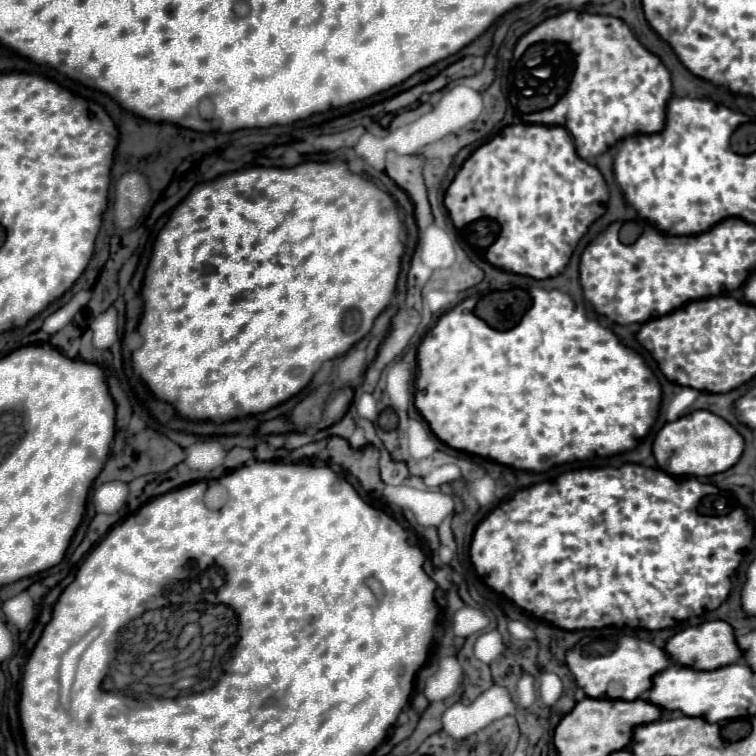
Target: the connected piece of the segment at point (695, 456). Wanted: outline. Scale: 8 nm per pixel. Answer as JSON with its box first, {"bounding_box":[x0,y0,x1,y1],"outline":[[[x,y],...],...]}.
{"bounding_box":[653,411,743,477],"outline":[[[693,411],[677,421],[665,423],[653,441],[653,457],[669,475],[711,477],[723,473],[737,463],[743,453],[743,437],[721,417],[709,411]]]}

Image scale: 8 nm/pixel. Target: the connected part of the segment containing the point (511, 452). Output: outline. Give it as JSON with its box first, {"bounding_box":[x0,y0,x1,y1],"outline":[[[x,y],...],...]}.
{"bounding_box":[415,289,661,473],"outline":[[[531,289],[529,295],[531,295],[529,309],[525,309],[525,313],[517,321],[517,325],[513,325],[507,331],[491,329],[487,323],[477,319],[473,315],[473,311],[469,311],[465,305],[457,305],[439,317],[435,327],[425,335],[425,339],[421,341],[421,345],[417,349],[417,365],[419,365],[417,381],[415,381],[415,387],[417,387],[415,407],[417,407],[417,411],[431,425],[431,431],[449,447],[459,449],[459,451],[467,451],[473,455],[481,455],[481,457],[491,457],[497,463],[503,463],[503,465],[509,465],[509,467],[521,469],[521,471],[531,471],[531,473],[543,473],[549,467],[563,465],[569,461],[591,459],[585,455],[591,455],[593,451],[597,451],[595,455],[609,457],[609,455],[617,455],[617,453],[631,449],[633,447],[631,443],[635,443],[635,439],[645,437],[647,431],[651,429],[655,417],[657,417],[657,409],[661,403],[661,387],[659,387],[657,377],[645,365],[645,361],[635,351],[621,345],[619,339],[609,329],[605,329],[597,321],[587,319],[585,309],[575,305],[567,293],[561,293],[557,289],[551,289],[551,291]]]}

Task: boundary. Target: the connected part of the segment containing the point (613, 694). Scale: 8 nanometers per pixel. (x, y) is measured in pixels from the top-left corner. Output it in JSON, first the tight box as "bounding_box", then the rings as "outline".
{"bounding_box":[565,637,671,701],"outline":[[[619,637],[617,643],[597,641],[595,645],[583,641],[583,655],[581,647],[577,645],[565,653],[565,663],[587,697],[635,701],[647,691],[647,687],[651,687],[651,675],[663,671],[663,667],[667,667],[671,661],[667,659],[667,655],[663,655],[663,649],[655,647],[649,641],[635,637]]]}

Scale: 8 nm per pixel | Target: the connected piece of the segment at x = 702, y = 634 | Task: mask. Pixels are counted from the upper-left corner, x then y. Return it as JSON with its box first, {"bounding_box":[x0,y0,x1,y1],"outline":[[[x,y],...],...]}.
{"bounding_box":[665,621,741,671],"outline":[[[705,621],[697,627],[687,627],[683,631],[679,631],[677,635],[673,635],[667,643],[665,643],[665,651],[667,655],[685,667],[691,667],[695,671],[711,671],[711,669],[719,669],[731,663],[737,663],[741,659],[739,655],[739,647],[735,647],[735,635],[733,635],[733,627],[725,621]]]}

